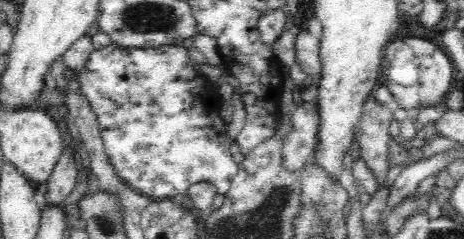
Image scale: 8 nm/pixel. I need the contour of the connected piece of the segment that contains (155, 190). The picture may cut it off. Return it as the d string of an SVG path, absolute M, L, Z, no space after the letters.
M109 44L101 49L91 51L86 64L82 67L82 70L77 73L77 78L79 81L79 88L76 95L85 97L85 102L89 104L89 110L93 111L93 114L95 114L105 153L115 173L120 176L123 183L127 183L127 185L131 186L133 190L140 194L149 196L151 200L169 199L178 194L187 192L189 187L199 182L212 183L213 186L215 186L216 193L221 193L221 195L226 193L238 169L238 164L235 163L229 152L229 145L231 145L232 140L230 140L229 136L226 134L227 125L221 121L219 113L217 113L220 102L216 85L203 76L201 68L189 58L188 48L184 48L181 44L173 44L126 50L125 48L115 46L115 44Z

